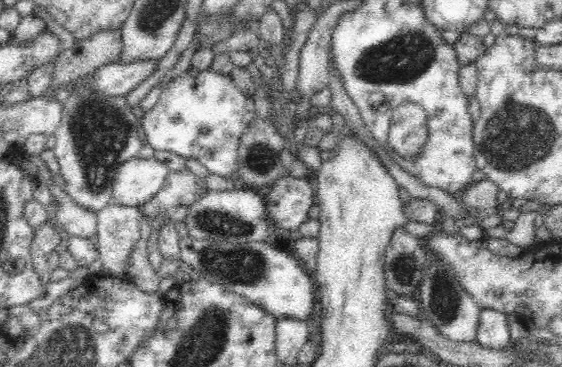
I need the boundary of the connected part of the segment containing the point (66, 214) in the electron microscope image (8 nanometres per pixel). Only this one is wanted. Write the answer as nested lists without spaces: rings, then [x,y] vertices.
[[[60,184],[49,186],[51,204],[55,205],[54,218],[69,236],[90,238],[97,231],[97,214],[74,203],[72,198],[60,188]]]

